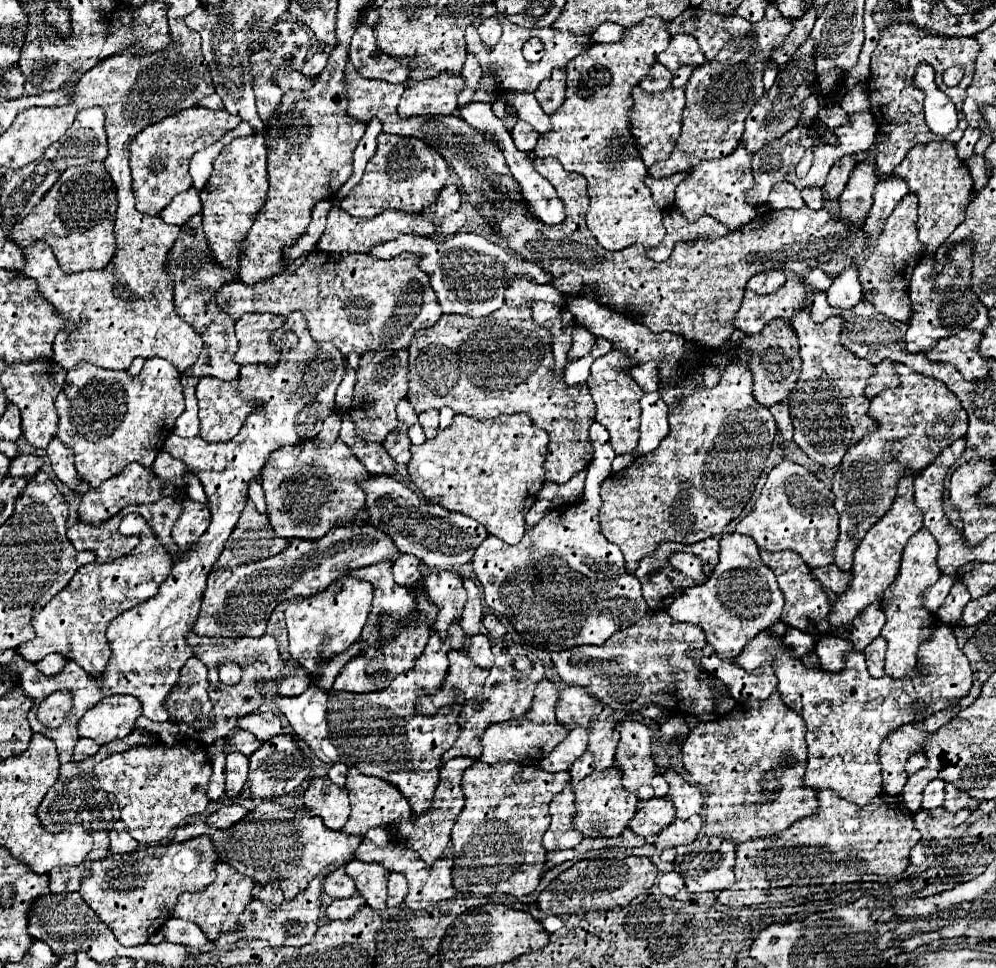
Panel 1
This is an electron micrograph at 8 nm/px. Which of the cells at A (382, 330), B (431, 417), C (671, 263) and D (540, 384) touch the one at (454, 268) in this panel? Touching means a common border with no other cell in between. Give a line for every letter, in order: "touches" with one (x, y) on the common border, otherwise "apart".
A: touches (418, 267)
B: apart
C: touches (538, 267)
D: touches (471, 315)

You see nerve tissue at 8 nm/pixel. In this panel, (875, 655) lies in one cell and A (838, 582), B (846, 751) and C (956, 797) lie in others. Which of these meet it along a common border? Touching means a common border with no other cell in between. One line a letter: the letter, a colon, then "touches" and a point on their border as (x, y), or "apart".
A: apart
B: touches (868, 670)
C: apart

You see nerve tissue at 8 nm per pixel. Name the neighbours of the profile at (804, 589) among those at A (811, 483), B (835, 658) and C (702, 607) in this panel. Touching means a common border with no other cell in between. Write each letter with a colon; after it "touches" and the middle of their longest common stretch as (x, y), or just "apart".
A: touches (789, 549)
B: touches (823, 635)
C: touches (776, 581)

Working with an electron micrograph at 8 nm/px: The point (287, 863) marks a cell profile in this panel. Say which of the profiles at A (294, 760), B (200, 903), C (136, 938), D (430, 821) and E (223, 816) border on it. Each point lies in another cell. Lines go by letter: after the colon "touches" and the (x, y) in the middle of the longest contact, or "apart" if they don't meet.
A: touches (267, 798)
B: touches (238, 871)
C: touches (197, 837)
D: touches (351, 834)
E: touches (227, 827)

